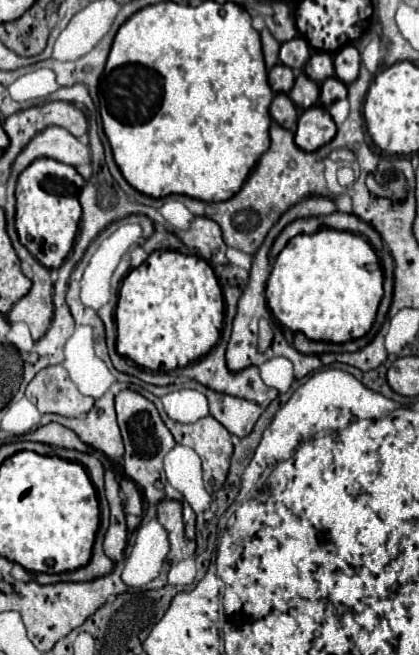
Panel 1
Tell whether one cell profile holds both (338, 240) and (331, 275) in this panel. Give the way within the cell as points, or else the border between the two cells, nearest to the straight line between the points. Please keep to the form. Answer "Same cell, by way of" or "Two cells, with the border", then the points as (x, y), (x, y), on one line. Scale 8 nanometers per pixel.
Same cell, by way of (326, 266)

